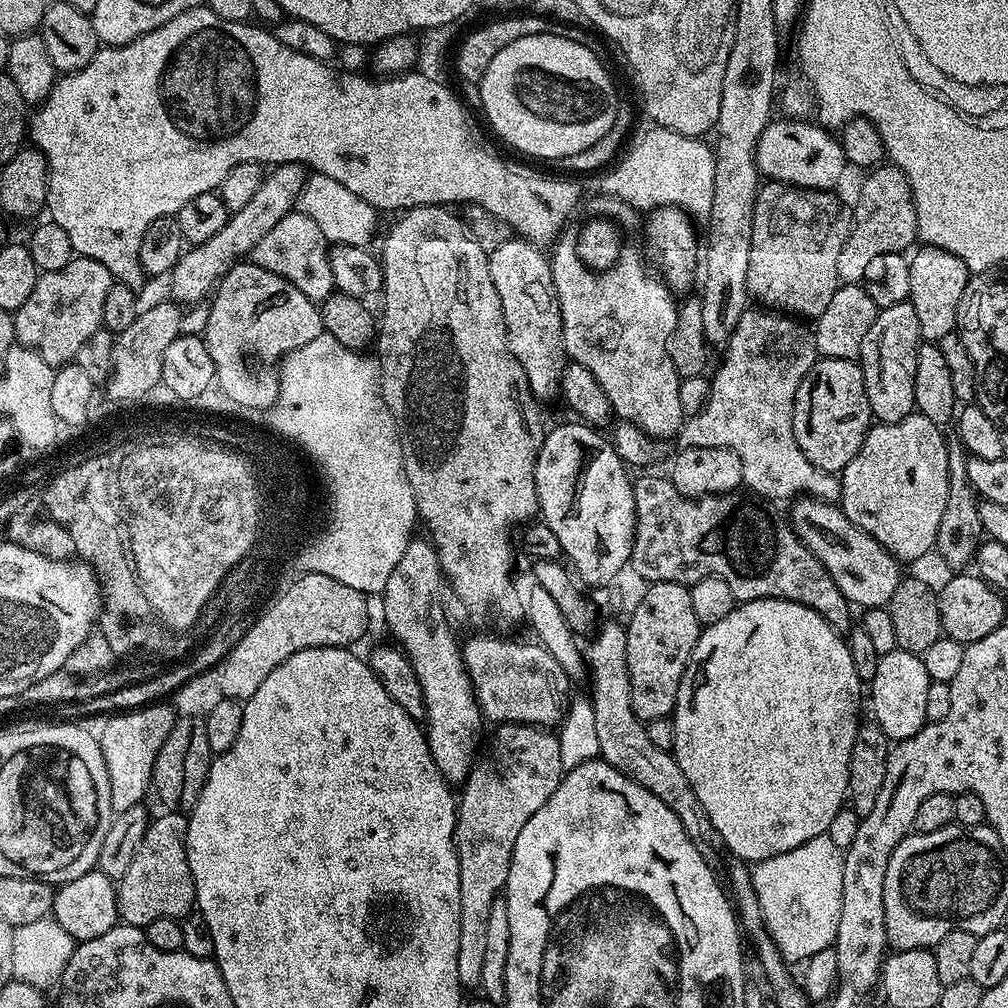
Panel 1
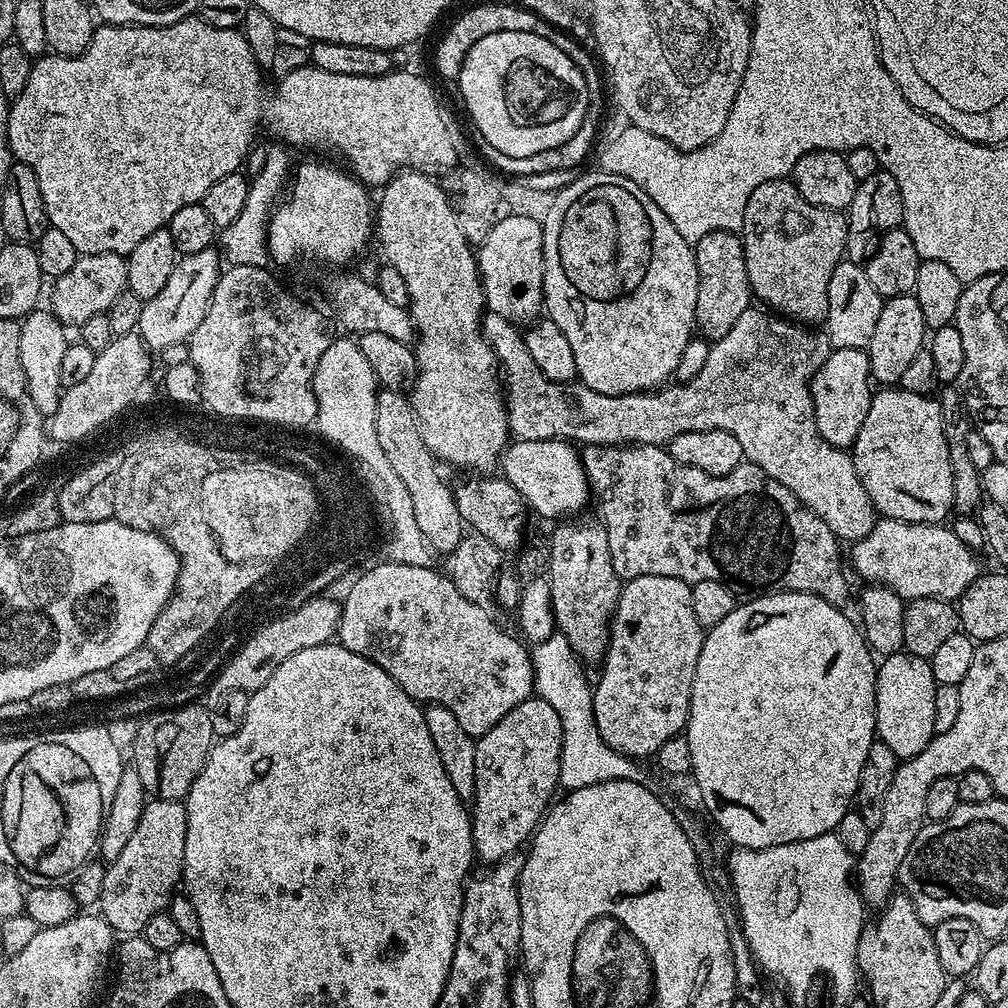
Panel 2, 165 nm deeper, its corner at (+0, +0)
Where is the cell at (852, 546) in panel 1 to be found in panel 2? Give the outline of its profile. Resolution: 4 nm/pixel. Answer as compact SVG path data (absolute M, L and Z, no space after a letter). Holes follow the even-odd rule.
M880 518L874 530L851 548L850 564L861 579L869 585L880 584L894 590L905 602L931 596L959 601L960 595L982 575L977 553L944 524L911 524Z

